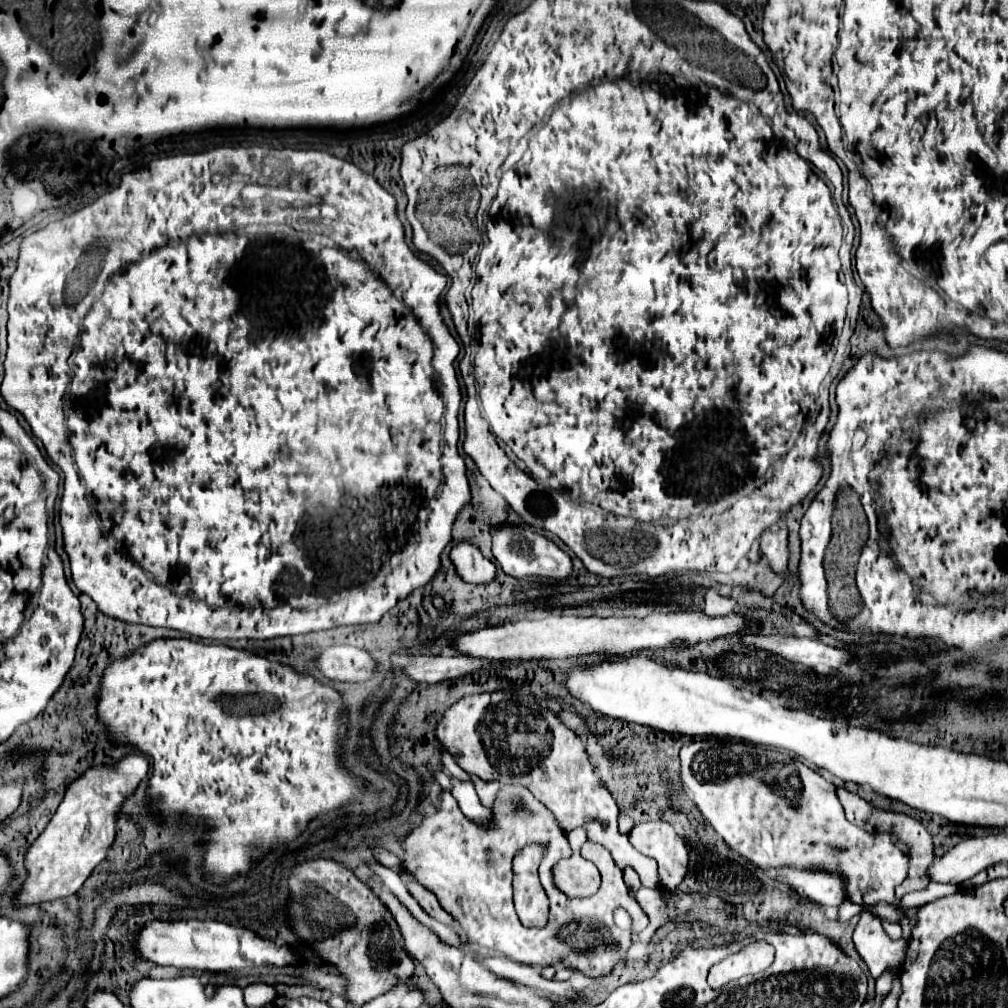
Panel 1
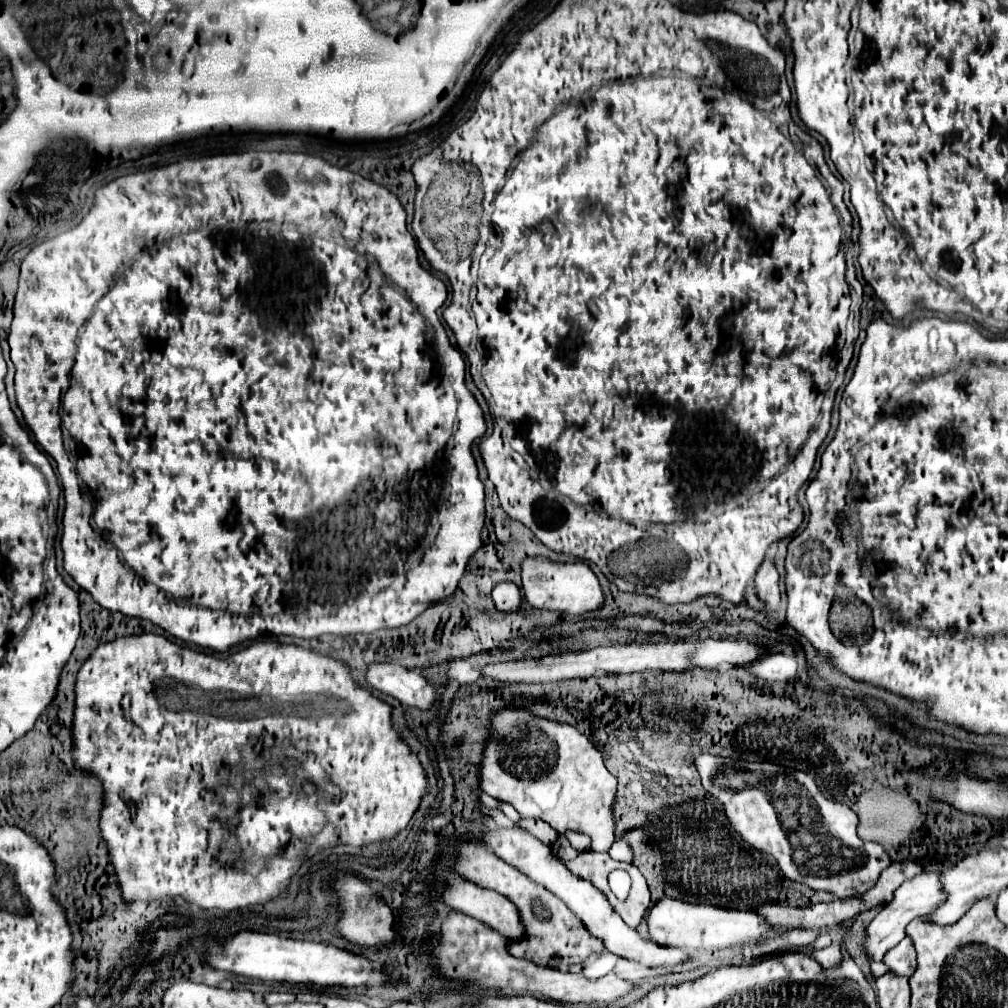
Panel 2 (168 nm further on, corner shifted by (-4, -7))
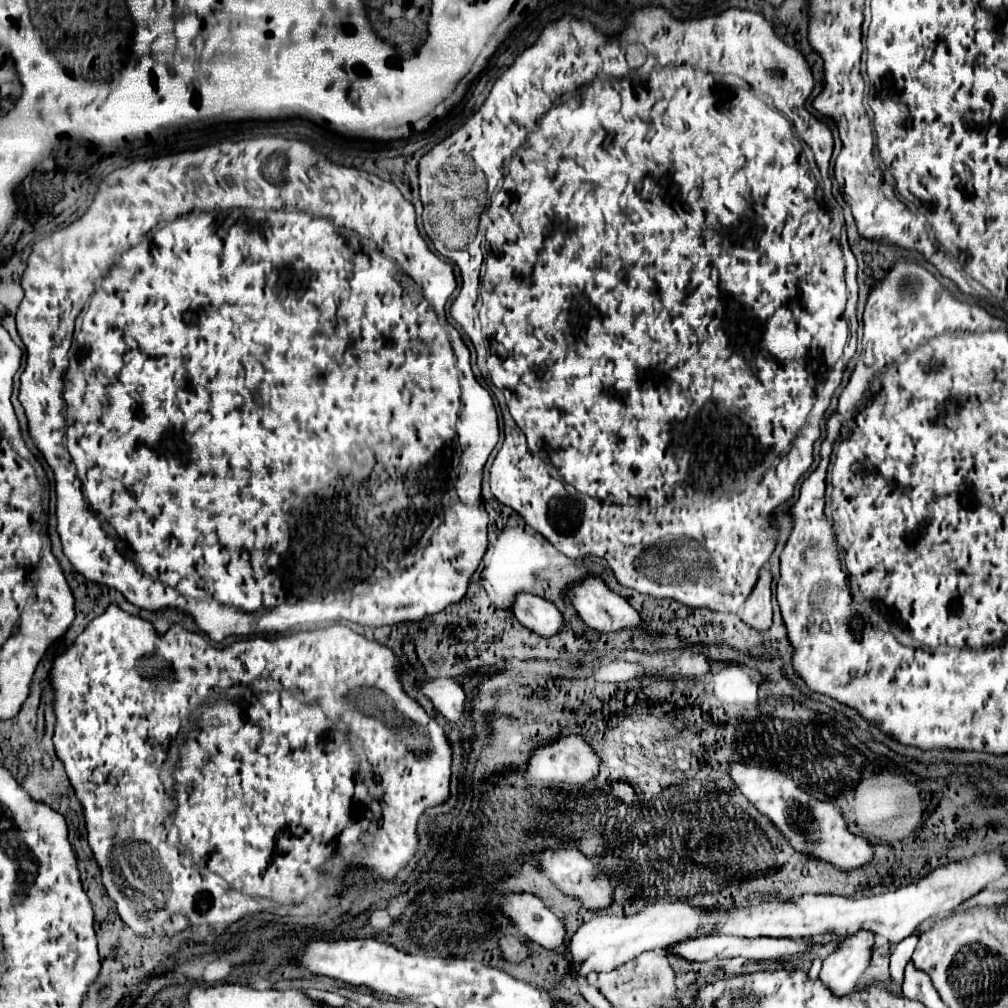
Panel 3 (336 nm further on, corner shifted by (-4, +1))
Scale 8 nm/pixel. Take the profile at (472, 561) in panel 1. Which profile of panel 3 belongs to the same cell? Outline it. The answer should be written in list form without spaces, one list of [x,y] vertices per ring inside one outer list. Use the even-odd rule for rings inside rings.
[[[522,593],[522,597],[518,597],[518,601],[514,603],[512,611],[526,629],[546,639],[558,635],[566,627],[566,621],[556,605],[536,595]]]

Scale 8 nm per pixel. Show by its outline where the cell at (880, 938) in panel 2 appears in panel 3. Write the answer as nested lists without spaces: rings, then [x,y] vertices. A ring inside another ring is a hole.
[[[862,931],[844,939],[840,947],[824,959],[820,981],[836,997],[850,995],[870,963],[872,949],[874,949],[874,933]]]

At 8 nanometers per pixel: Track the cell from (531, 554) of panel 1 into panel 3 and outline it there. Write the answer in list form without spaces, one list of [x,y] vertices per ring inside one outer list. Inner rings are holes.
[[[586,577],[586,581],[574,585],[568,595],[574,609],[594,631],[608,633],[636,629],[640,633],[648,633],[644,629],[640,613],[630,607],[624,597],[610,591],[600,577]]]

